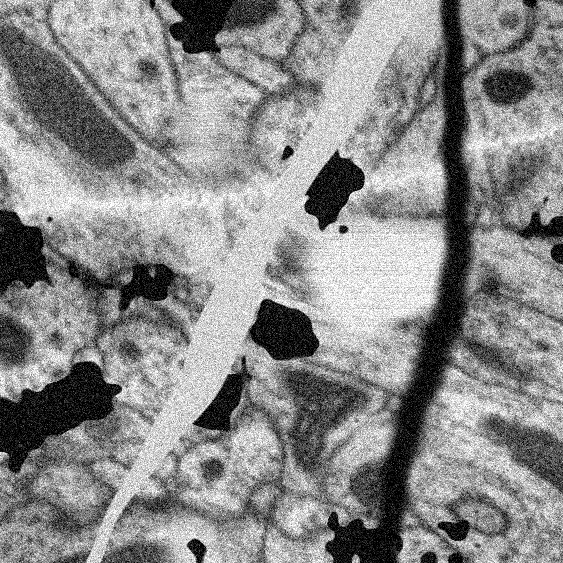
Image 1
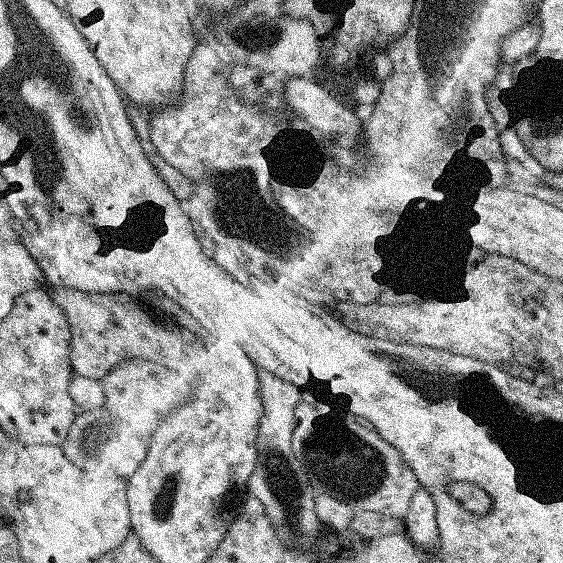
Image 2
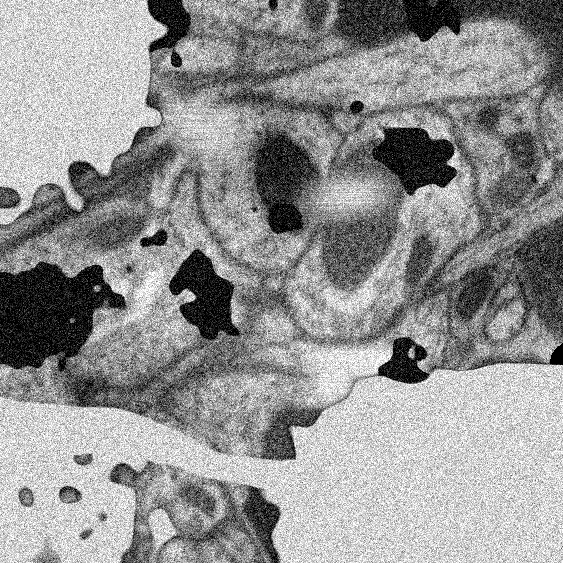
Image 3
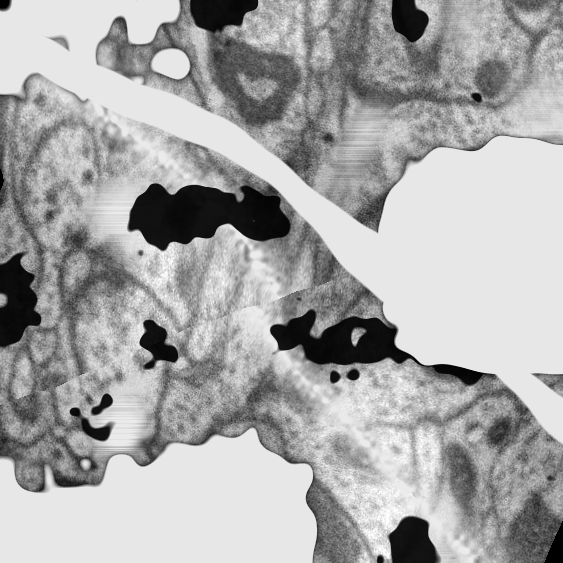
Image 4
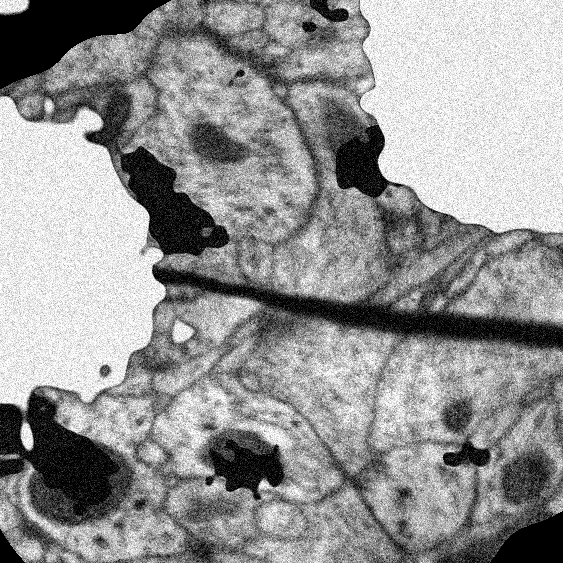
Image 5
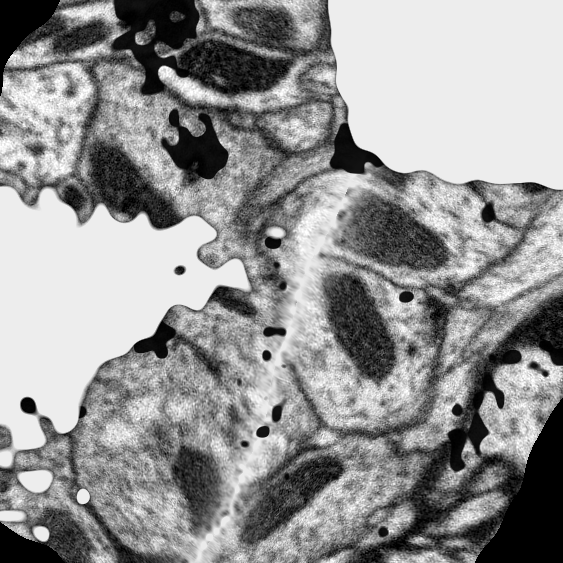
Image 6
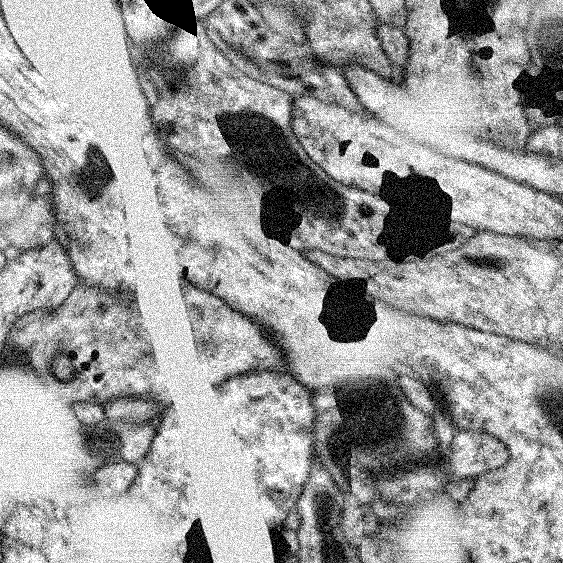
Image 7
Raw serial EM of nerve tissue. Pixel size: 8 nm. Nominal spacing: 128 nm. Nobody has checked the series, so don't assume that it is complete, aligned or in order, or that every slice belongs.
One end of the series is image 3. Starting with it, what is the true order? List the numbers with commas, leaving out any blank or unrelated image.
3, 6, 5, 4, 1, 2, 7

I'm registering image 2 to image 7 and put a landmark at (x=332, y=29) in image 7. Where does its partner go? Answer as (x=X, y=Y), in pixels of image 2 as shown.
(x=320, y=61)

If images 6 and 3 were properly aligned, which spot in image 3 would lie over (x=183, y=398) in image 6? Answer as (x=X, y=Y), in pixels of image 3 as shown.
(x=131, y=278)

